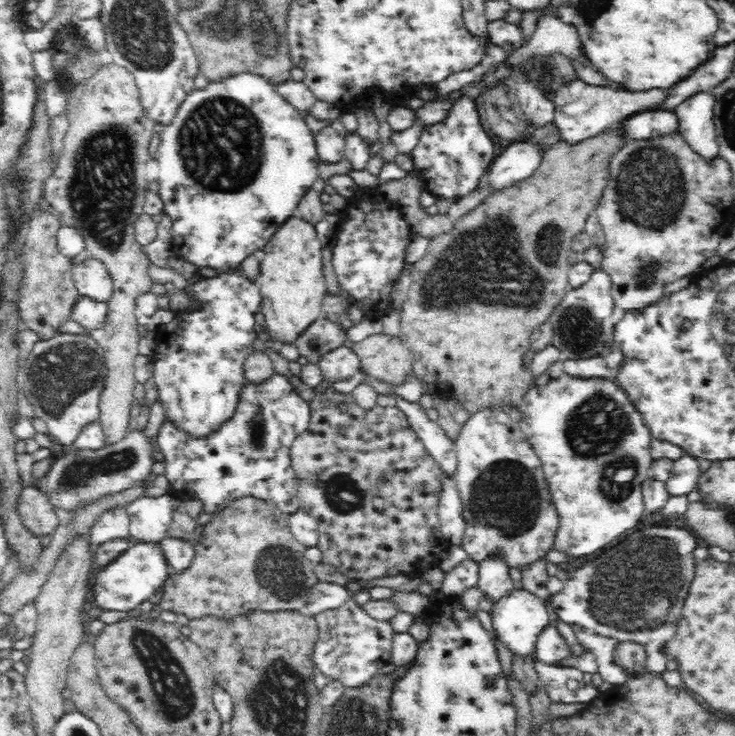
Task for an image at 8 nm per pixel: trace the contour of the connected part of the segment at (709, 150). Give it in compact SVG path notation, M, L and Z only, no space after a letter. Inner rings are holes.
M699 90L685 98L673 110L679 133L694 151L702 153L706 159L719 154L714 126L714 104L716 97L712 90Z

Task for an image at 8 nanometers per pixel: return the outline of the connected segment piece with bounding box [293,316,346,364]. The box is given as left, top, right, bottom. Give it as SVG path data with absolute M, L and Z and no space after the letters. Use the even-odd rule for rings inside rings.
M321 316L304 329L293 340L293 344L308 362L317 364L320 355L344 345L345 341L346 331L342 330L338 323Z

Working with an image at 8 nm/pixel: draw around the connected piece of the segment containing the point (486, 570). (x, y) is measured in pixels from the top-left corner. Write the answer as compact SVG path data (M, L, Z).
M492 556L488 561L479 563L478 590L492 602L499 601L514 589L513 580L509 575L510 568L501 558Z

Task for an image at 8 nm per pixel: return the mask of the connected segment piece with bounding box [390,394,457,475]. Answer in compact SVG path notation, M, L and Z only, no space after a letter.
M390 394L390 398L394 400L394 406L406 415L409 427L422 440L426 450L442 467L443 472L452 475L457 467L454 441L436 422L428 418L426 409L422 408L419 403L410 402L396 394Z

